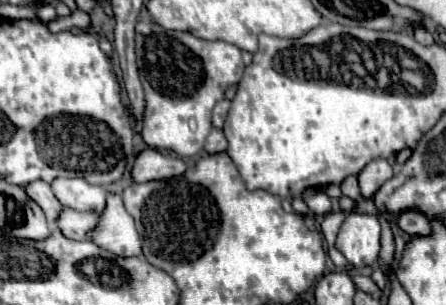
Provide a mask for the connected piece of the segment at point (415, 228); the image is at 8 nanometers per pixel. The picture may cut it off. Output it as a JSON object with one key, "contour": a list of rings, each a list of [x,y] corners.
{"contour":[[[409,207],[403,213],[399,213],[397,223],[409,235],[427,235],[429,233],[429,221],[417,207]]]}

